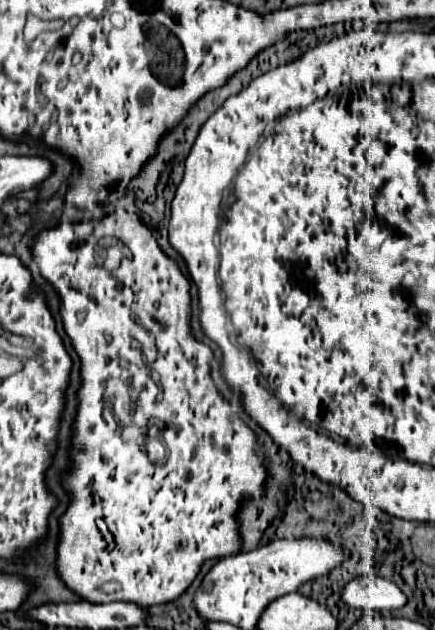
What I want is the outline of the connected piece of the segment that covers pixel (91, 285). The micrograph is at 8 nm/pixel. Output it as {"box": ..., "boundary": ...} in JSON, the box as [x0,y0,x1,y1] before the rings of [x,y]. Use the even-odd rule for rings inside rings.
{"box":[32,208,268,606],"boundary":[[[122,208],[114,210],[112,214],[106,216],[98,216],[94,220],[82,220],[82,222],[60,222],[54,228],[46,228],[42,232],[38,232],[32,240],[32,256],[34,256],[34,264],[38,268],[40,274],[46,274],[42,278],[46,278],[54,290],[58,292],[60,298],[60,316],[62,316],[62,324],[66,334],[72,340],[72,346],[81,360],[81,377],[82,384],[80,390],[76,392],[78,398],[77,413],[72,426],[72,466],[60,474],[60,484],[66,490],[70,504],[68,504],[68,512],[60,516],[58,524],[60,524],[60,534],[58,534],[58,546],[56,546],[56,572],[60,576],[60,580],[68,586],[68,590],[72,590],[78,598],[88,600],[88,602],[96,602],[96,604],[108,604],[108,602],[116,602],[116,600],[124,600],[124,602],[134,602],[140,606],[156,606],[156,604],[164,604],[164,602],[172,602],[176,598],[180,598],[190,584],[196,580],[202,564],[210,558],[226,558],[232,554],[240,554],[242,550],[242,538],[240,538],[240,522],[238,522],[238,512],[244,504],[246,498],[254,498],[256,494],[262,494],[266,490],[266,480],[268,480],[268,466],[266,460],[258,448],[258,440],[254,431],[256,424],[244,411],[242,411],[243,419],[240,418],[240,410],[238,404],[232,401],[240,401],[238,396],[229,388],[227,383],[220,378],[214,382],[212,378],[212,370],[214,370],[214,352],[218,353],[220,358],[221,352],[217,345],[206,337],[200,327],[199,322],[199,298],[198,288],[191,281],[186,263],[182,256],[174,250],[174,254],[166,254],[164,250],[160,250],[152,230],[140,220],[140,216],[126,212]],[[104,236],[114,236],[118,240],[122,240],[128,246],[128,256],[122,258],[120,266],[116,270],[106,270],[100,264],[96,264],[94,258],[94,246],[98,244],[98,240],[102,240]],[[118,298],[118,304],[108,302],[108,306],[104,306],[104,300],[112,300]],[[95,495],[100,496],[100,502],[96,504],[94,501]],[[96,516],[102,516],[108,524],[108,528],[114,534],[116,540],[116,550],[108,550],[104,536],[100,534],[100,530],[96,528]]]}

